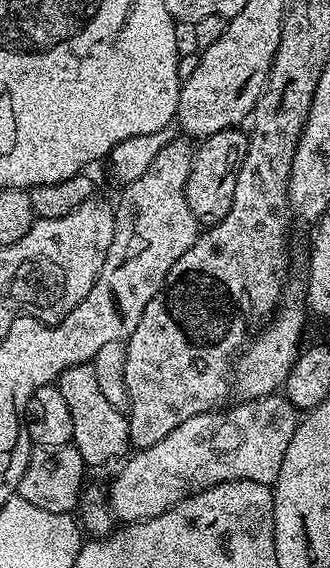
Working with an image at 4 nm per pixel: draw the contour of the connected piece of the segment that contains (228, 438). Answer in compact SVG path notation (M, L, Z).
M279 392L238 404L212 430L216 415L198 414L177 424L165 440L157 440L157 444L144 450L135 450L116 472L111 491L106 491L112 515L123 524L148 522L189 495L222 482L253 480L271 486L277 480L277 472L281 472L285 448L289 448L289 440L293 440L293 432L301 421L300 411Z

